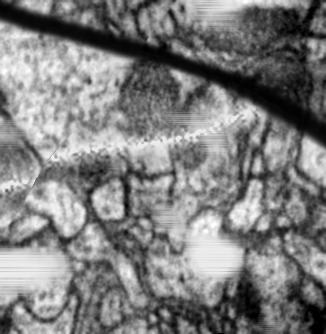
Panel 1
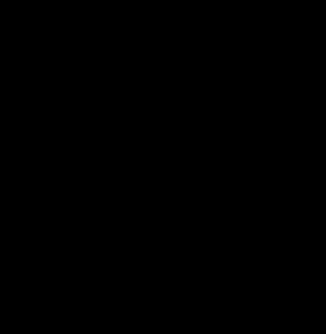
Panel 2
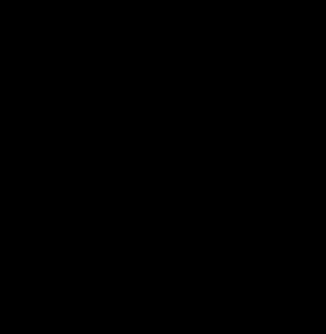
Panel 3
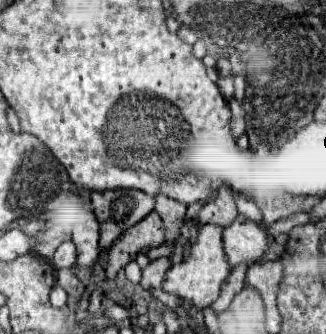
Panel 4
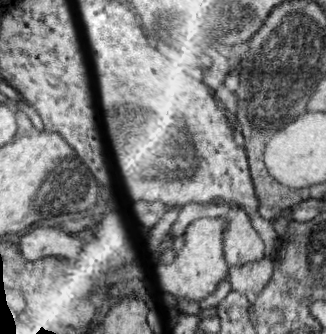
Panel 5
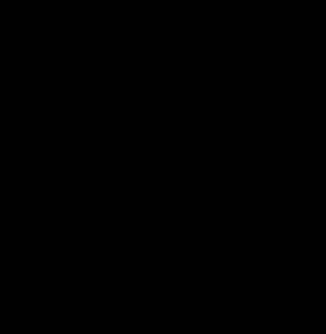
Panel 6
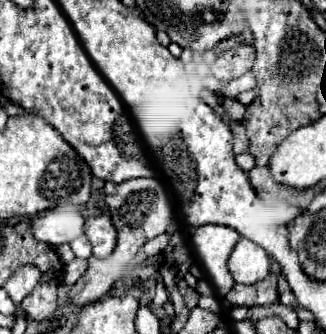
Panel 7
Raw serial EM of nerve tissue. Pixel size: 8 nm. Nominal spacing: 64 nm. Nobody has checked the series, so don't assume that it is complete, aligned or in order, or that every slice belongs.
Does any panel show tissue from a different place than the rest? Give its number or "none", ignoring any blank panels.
none

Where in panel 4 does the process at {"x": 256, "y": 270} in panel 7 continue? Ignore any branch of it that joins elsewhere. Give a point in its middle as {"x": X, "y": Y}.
{"x": 245, "y": 242}

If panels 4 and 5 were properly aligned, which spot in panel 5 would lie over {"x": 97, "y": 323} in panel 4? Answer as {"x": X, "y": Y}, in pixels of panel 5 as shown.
{"x": 126, "y": 308}

